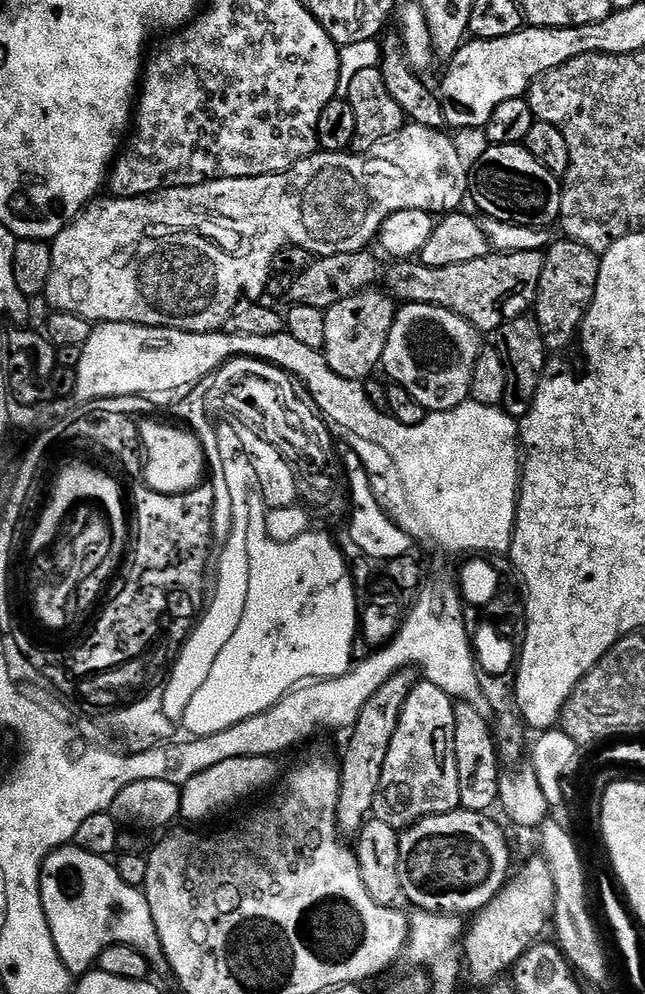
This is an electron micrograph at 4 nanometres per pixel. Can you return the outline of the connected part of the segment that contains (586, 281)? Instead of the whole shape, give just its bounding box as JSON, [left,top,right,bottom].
[534,238,600,353]

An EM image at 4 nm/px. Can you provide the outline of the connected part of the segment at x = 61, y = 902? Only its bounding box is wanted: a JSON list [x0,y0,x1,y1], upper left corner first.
[40,846,165,978]

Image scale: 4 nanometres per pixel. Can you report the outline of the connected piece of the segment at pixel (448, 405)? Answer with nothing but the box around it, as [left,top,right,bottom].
[382,303,482,412]

